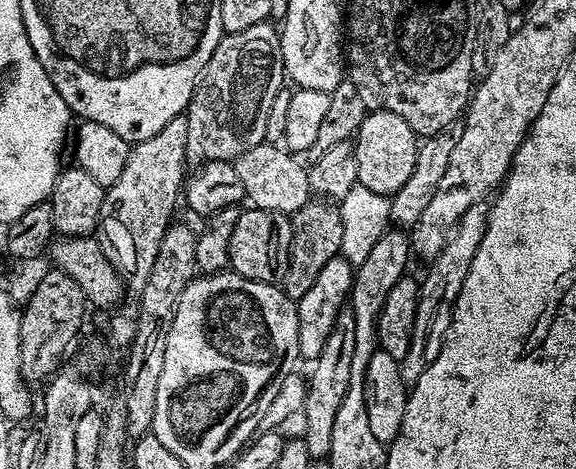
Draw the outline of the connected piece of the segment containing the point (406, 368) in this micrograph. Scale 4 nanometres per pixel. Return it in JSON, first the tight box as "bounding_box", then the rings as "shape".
{"bounding_box":[401,203,490,382],"shape":[[[485,203],[473,205],[467,210],[461,222],[457,224],[457,232],[449,238],[447,247],[443,247],[441,254],[428,266],[429,274],[426,275],[425,281],[423,277],[420,282],[421,298],[417,304],[413,338],[401,367],[401,373],[405,376],[406,382],[417,381],[426,367],[425,341],[431,340],[433,333],[443,335],[449,329],[453,305],[457,302],[457,296],[463,287],[463,279],[467,279],[467,271],[471,271],[471,259],[475,259],[475,251],[479,251],[479,243],[483,239],[489,210],[490,206]]]}

